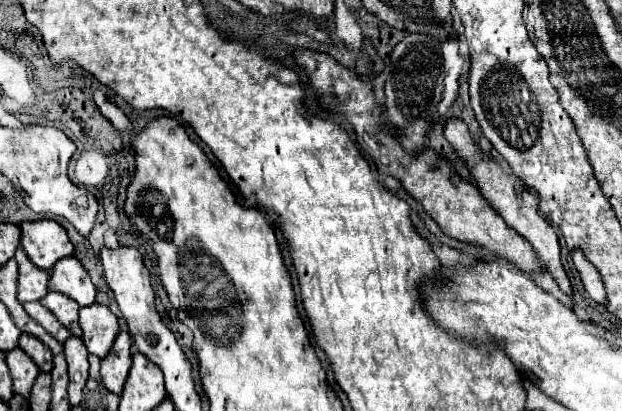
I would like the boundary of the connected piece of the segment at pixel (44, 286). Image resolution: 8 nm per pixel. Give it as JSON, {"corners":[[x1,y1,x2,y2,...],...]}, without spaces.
{"corners":[[22,247,16,249,16,263,18,263,18,301,40,301,48,293,48,271,38,269]]}

